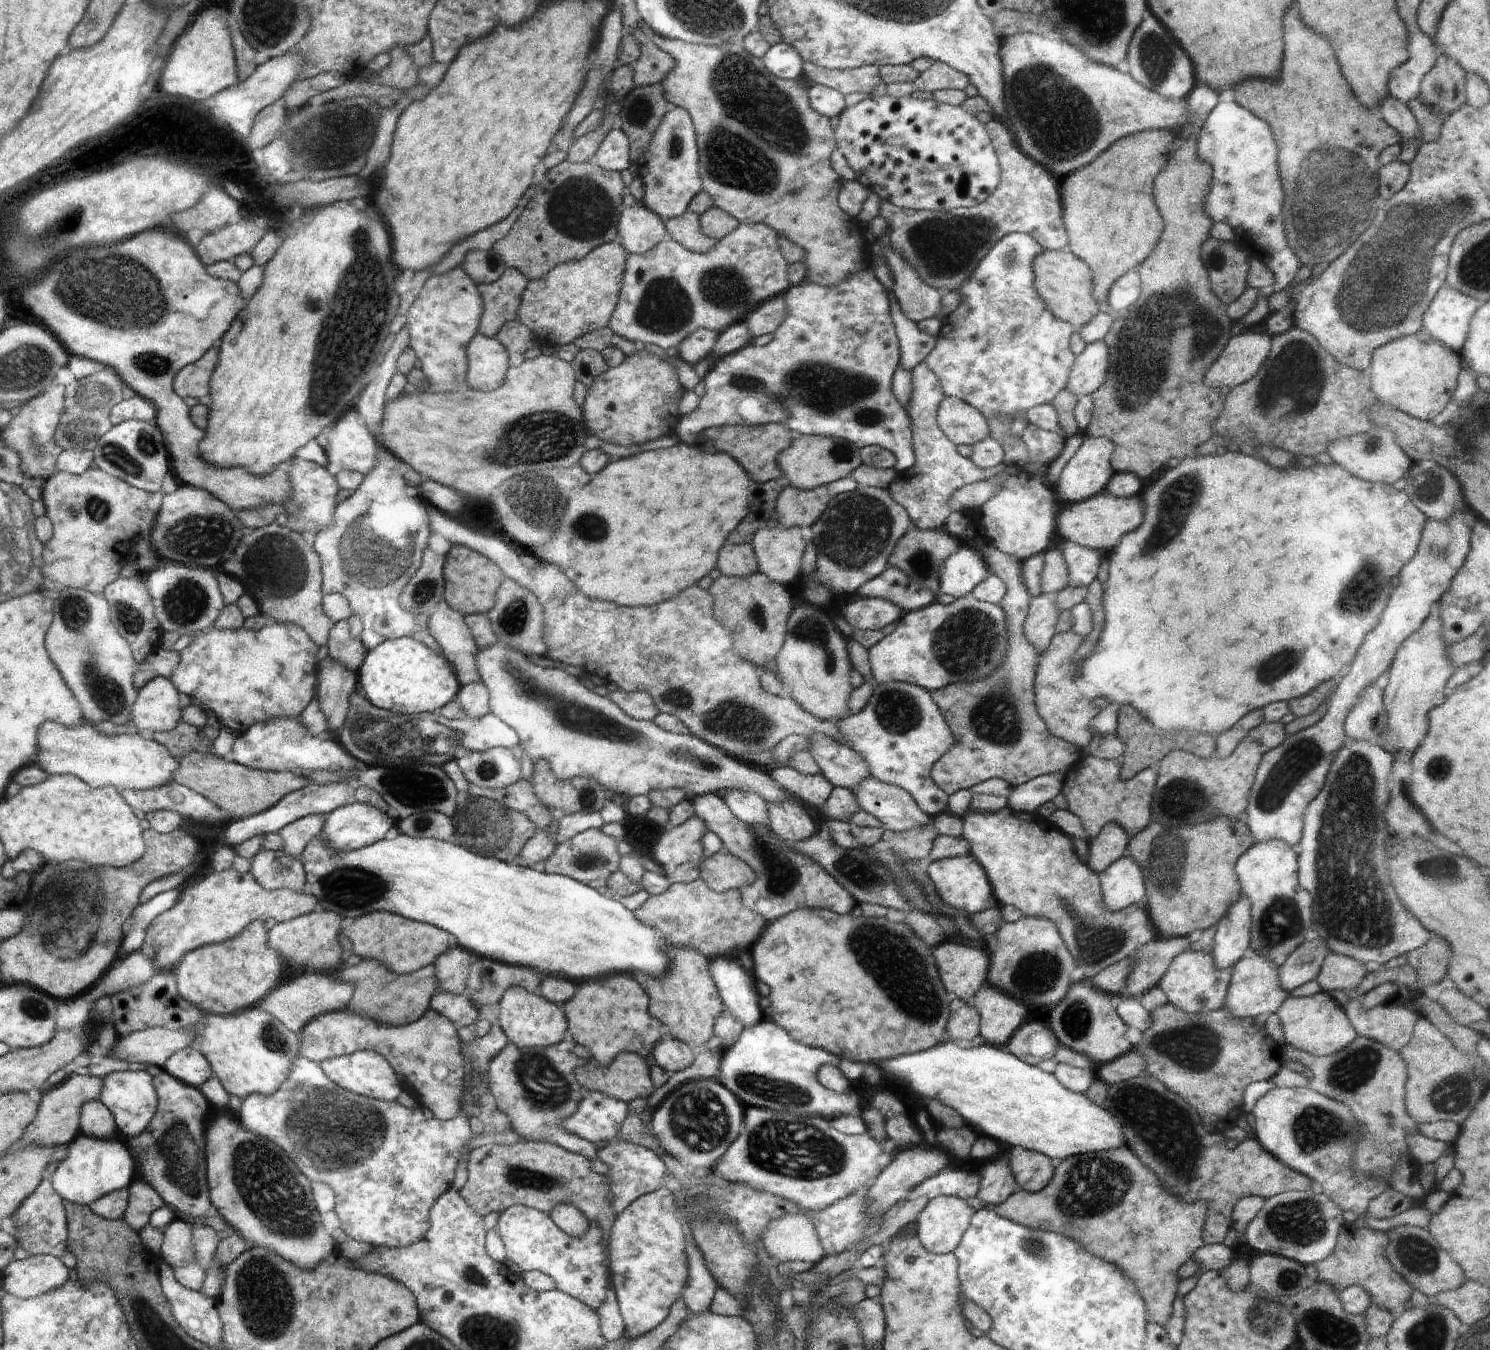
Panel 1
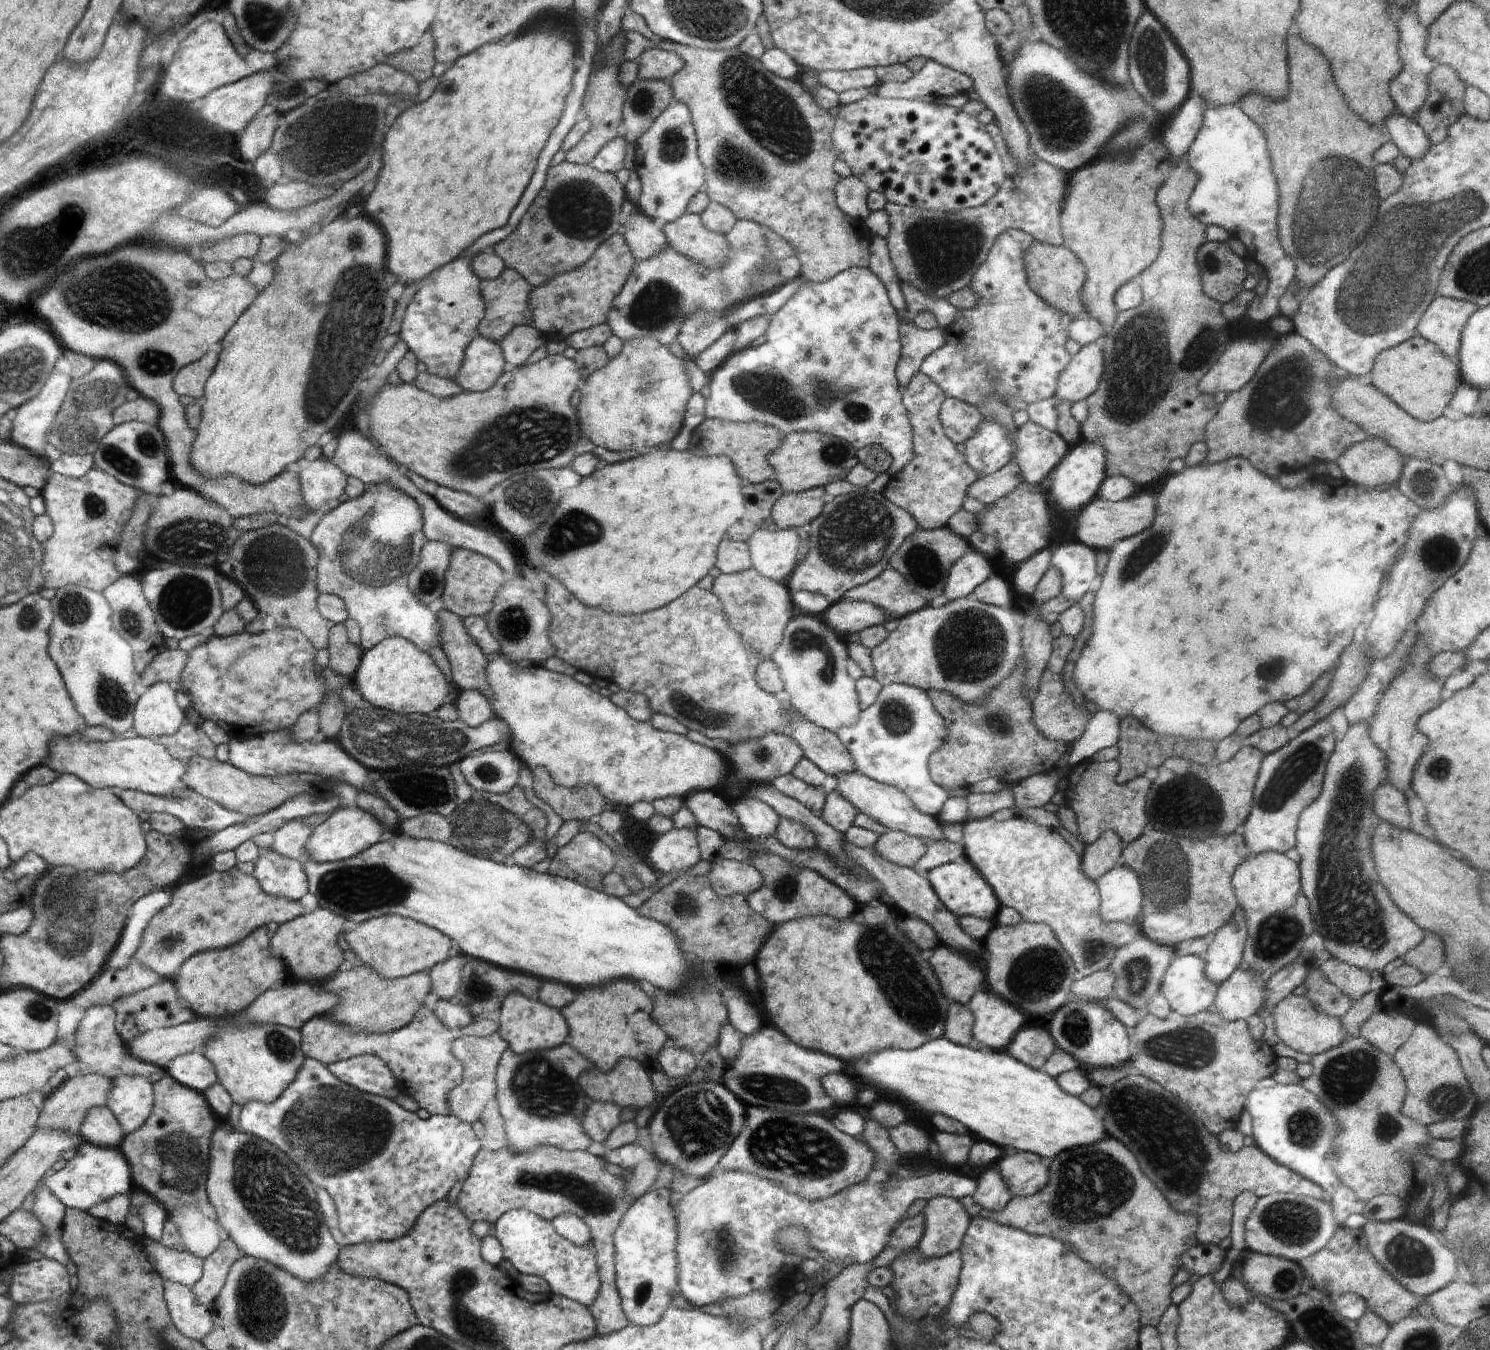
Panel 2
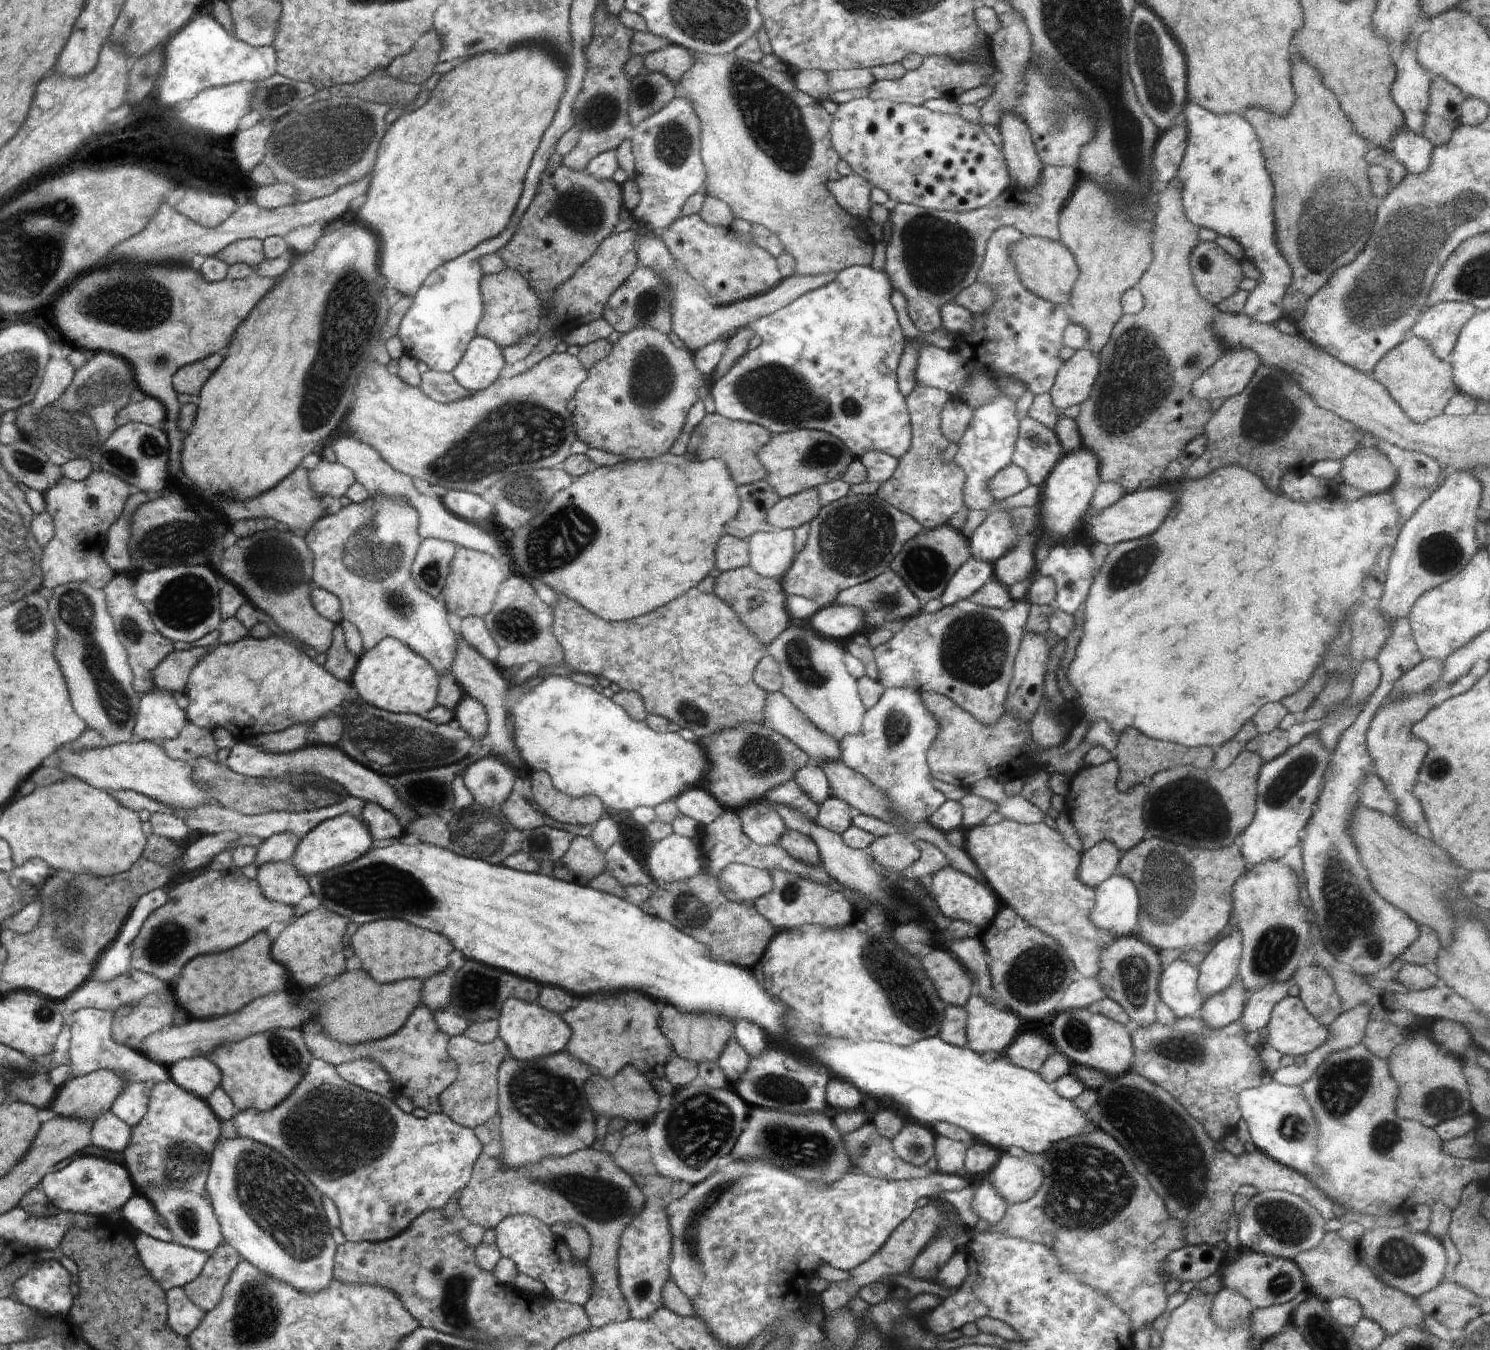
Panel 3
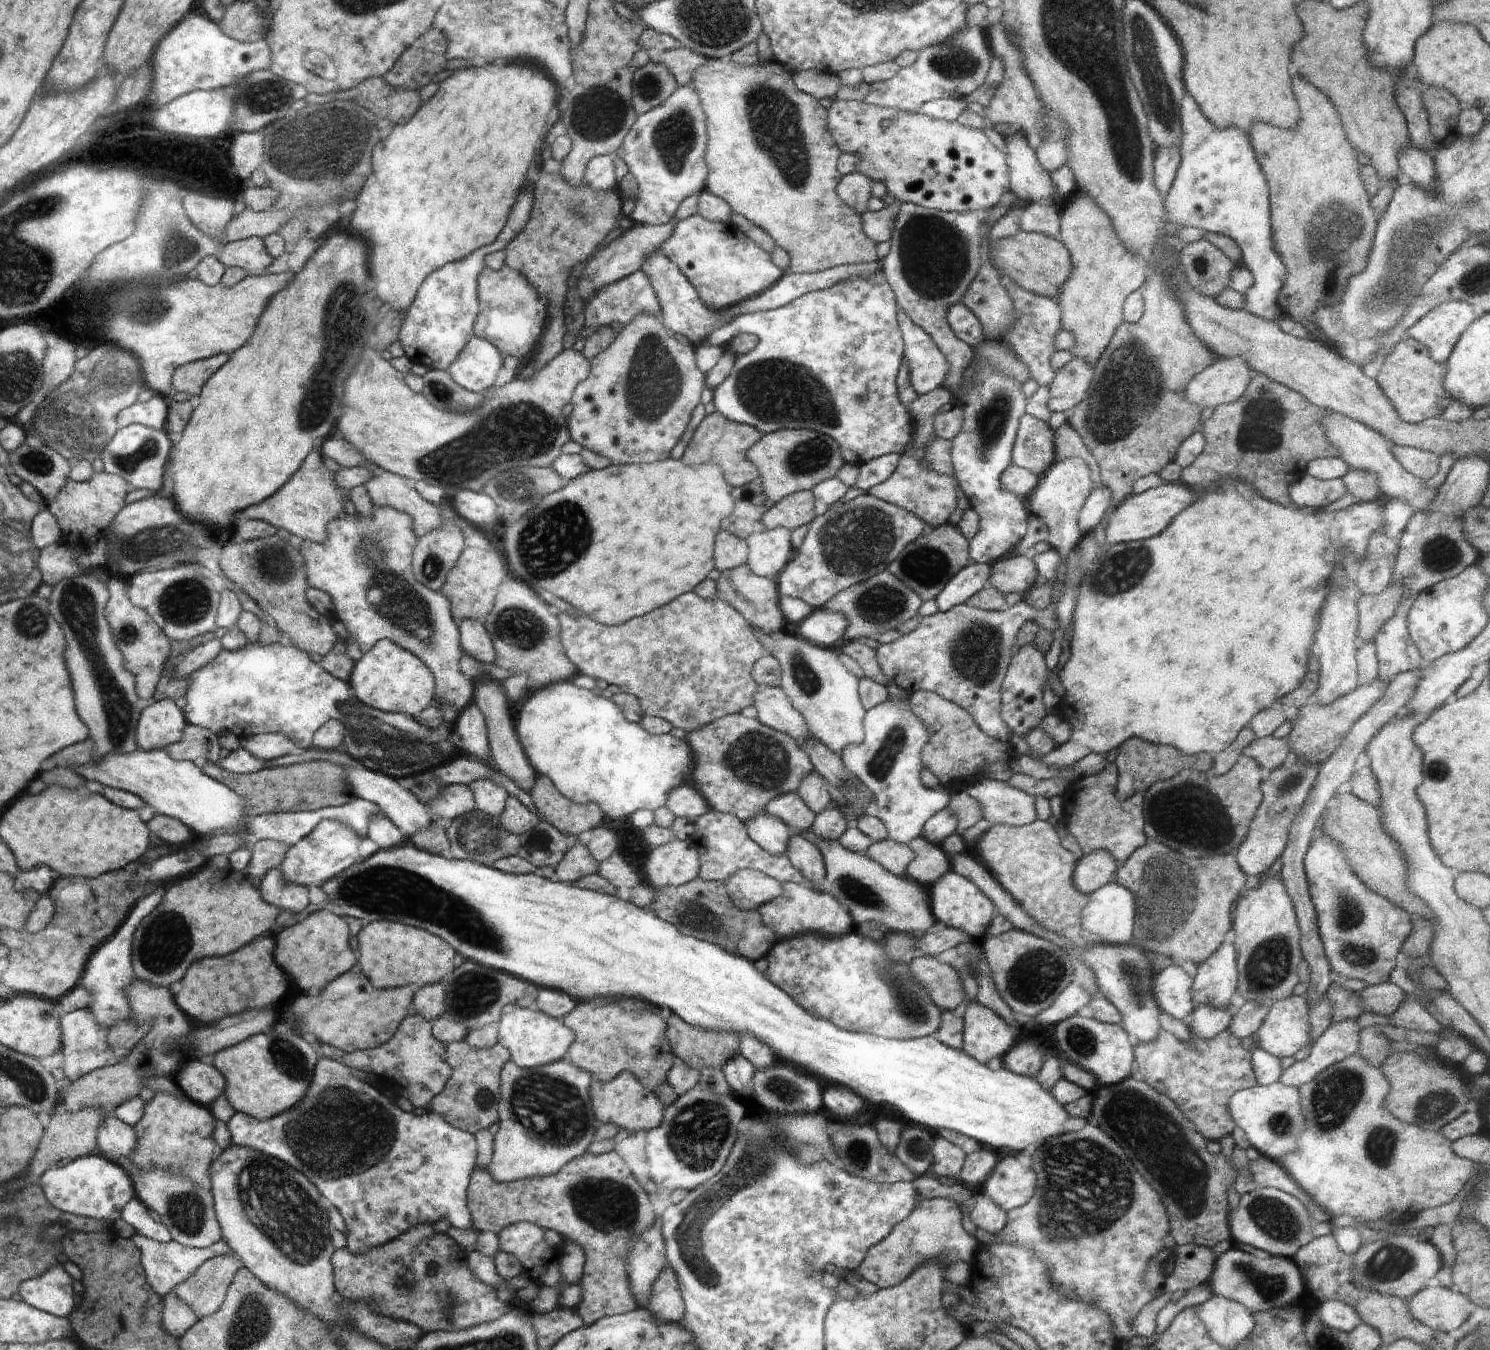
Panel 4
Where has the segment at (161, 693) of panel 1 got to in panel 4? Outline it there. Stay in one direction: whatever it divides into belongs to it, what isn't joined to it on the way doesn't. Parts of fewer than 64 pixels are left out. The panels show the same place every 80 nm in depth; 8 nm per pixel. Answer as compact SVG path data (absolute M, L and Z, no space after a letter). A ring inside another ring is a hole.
M171 698L149 700L137 726L138 749L162 749L181 741L184 715Z

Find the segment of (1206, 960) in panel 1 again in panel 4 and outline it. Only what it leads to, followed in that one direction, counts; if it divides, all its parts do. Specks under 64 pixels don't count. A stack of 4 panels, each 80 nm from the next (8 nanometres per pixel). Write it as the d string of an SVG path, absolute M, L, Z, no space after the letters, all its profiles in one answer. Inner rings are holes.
M1178 964L1161 971L1154 978L1152 990L1159 1008L1185 1021L1197 1006L1191 993L1193 977L1193 970Z

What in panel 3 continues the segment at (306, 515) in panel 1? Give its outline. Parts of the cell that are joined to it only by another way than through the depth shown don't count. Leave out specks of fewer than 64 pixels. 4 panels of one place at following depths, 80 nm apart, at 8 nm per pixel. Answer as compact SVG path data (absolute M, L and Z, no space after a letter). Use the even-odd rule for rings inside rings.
M323 458L314 468L313 477L310 478L318 494L339 499L346 495L356 481L357 475L354 474L354 470L335 461L328 462Z

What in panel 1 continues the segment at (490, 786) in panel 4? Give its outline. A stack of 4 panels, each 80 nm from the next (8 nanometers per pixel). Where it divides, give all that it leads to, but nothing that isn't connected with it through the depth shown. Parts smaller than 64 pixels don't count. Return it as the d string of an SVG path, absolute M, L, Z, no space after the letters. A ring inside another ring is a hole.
M506 747L461 752L457 763L469 784L479 787L499 789L520 780L520 764Z

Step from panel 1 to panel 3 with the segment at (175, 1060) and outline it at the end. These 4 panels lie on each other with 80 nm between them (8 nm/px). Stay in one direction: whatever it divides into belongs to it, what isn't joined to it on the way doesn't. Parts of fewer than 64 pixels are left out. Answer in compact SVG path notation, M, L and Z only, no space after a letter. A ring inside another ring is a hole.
M205 1056L182 1059L168 1066L168 1072L180 1088L205 1101L218 1086L221 1086L220 1068Z

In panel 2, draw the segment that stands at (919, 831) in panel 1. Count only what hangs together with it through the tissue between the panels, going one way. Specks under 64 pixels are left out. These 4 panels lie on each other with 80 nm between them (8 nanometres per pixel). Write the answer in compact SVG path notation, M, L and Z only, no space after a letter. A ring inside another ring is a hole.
M889 829L879 835L872 849L890 862L912 869L925 855L926 843L921 838Z

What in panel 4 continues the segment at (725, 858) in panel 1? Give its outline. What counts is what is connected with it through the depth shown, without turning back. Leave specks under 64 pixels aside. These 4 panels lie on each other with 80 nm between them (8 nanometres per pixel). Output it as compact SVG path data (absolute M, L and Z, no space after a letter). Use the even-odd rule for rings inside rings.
M738 869L724 884L734 906L743 911L757 910L782 890L781 882L758 869Z

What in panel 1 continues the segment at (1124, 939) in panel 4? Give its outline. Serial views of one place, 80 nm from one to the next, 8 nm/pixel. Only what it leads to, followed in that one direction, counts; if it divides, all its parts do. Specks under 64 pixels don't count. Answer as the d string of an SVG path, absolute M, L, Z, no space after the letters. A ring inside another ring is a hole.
M1128 854L1099 872L1099 883L1106 906L1114 912L1143 903L1145 887L1141 864Z

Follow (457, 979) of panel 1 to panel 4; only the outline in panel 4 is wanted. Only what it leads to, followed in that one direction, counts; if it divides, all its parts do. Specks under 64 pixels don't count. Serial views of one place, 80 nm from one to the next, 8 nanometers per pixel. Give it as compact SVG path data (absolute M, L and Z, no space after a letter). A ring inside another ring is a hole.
M446 982L432 983L415 988L414 1008L423 1019L432 1022L446 1010Z

